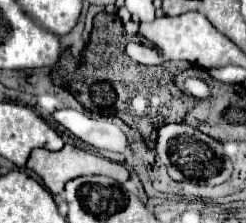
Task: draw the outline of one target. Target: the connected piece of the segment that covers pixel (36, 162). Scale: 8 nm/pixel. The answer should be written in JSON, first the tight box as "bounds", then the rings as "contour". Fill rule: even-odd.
{"bounds":[27,144,129,194],"contour":[[[65,144],[61,150],[57,152],[51,152],[51,150],[45,150],[45,148],[35,148],[27,160],[27,168],[33,170],[35,174],[41,176],[43,184],[47,186],[47,190],[51,194],[59,194],[63,192],[63,186],[73,180],[73,178],[79,178],[79,176],[87,176],[87,174],[103,174],[103,176],[109,176],[117,182],[127,182],[129,178],[129,172],[125,170],[125,166],[117,164],[117,162],[111,162],[103,156],[97,156],[97,154],[91,154],[87,150],[81,150],[77,146],[71,146],[71,144]]]}

